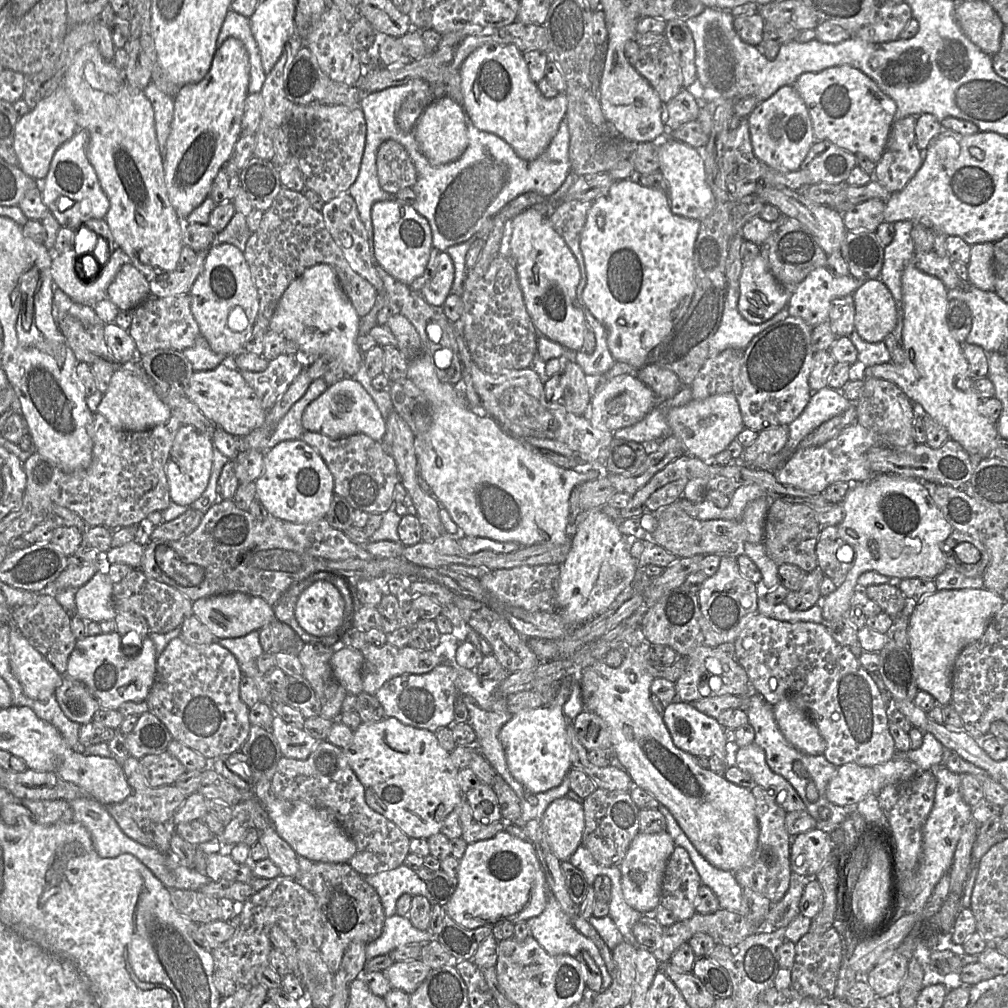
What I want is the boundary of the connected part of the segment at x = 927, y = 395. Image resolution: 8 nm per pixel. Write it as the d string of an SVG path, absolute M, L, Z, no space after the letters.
M911 262L906 265L902 275L902 302L904 309L902 346L905 351L905 362L902 365L895 365L892 362L889 362L884 364L859 367L854 370L854 378L880 378L894 383L905 393L905 395L910 399L911 402L917 403L923 408L925 415L932 417L934 420L944 426L949 433L950 439L958 442L969 453L970 456L973 456L974 462L977 465L983 458L991 457L991 455L993 454L996 440L999 438L999 435L997 430L997 424L990 421L980 412L980 404L982 400L979 398L978 394L973 388L972 380L969 374L968 363L963 355L963 345L953 337L949 330L947 324L947 306L949 302L948 288L940 279L922 272Z

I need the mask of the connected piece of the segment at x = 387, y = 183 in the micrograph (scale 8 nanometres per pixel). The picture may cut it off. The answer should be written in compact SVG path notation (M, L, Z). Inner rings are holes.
M388 139L377 150L377 176L380 187L396 194L416 183L416 168L405 148L397 141Z

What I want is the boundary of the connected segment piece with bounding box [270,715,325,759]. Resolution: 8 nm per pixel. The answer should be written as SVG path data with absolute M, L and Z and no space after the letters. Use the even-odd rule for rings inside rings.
M276 715L272 720L270 730L272 731L273 735L275 736L279 744L282 756L287 758L306 759L313 752L319 741L325 741L325 740L316 740L309 733L307 733L304 728L298 728L290 723L287 723L281 717Z

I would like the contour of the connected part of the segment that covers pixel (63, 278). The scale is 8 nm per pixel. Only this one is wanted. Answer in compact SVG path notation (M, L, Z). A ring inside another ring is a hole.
M85 240L83 247L78 248L78 246L75 246L74 248L76 249L74 250L72 248L62 253L55 253L51 265L54 286L65 292L77 303L93 307L95 303L107 298L107 288L114 280L121 267L126 263L131 263L130 258L121 248L117 248L113 251L104 264L100 264L97 258L93 256L94 252L99 255L100 250L98 251L93 248L86 247ZM80 262L82 263L81 269L85 277L89 276L86 272L90 273L94 268L97 269L97 273L92 276L92 279L86 280L82 275L80 270Z

